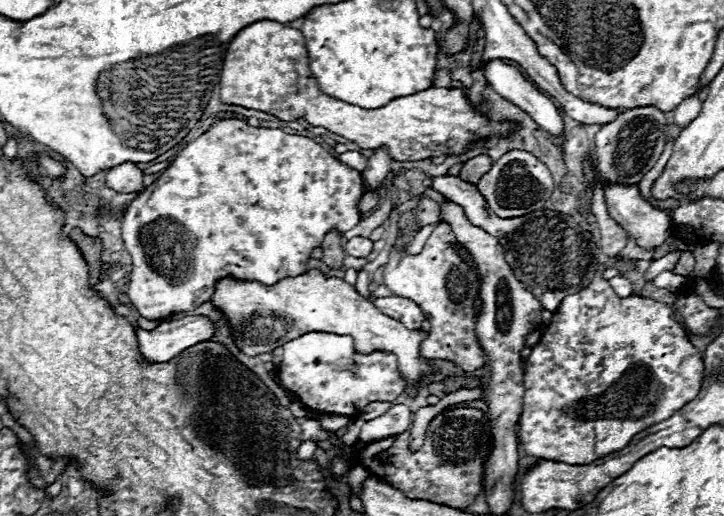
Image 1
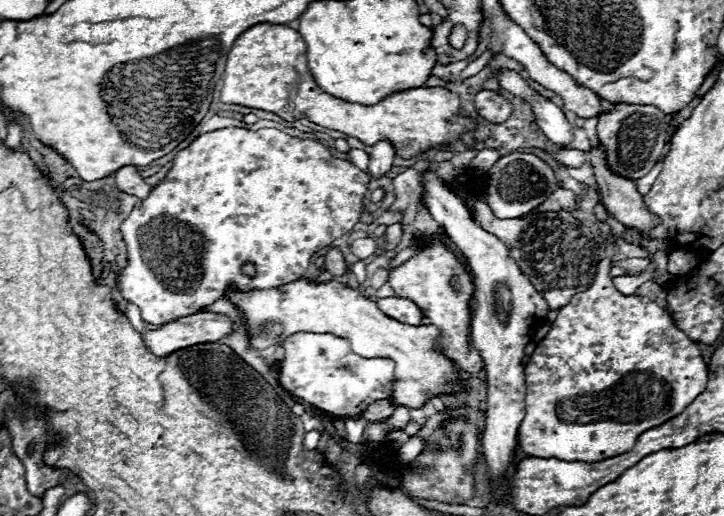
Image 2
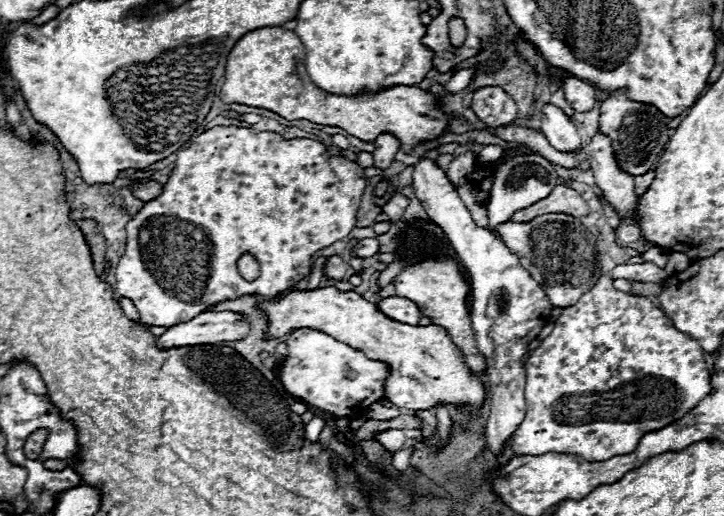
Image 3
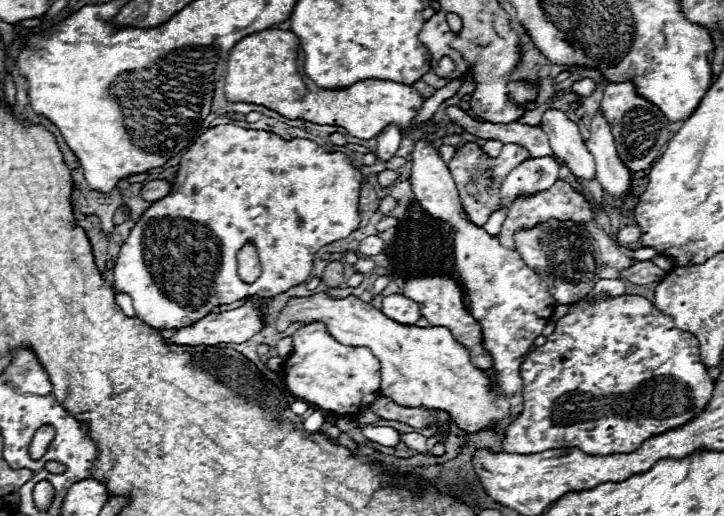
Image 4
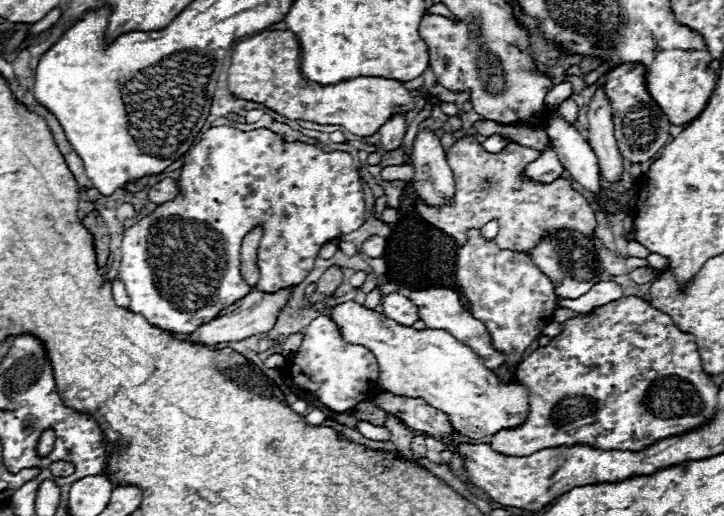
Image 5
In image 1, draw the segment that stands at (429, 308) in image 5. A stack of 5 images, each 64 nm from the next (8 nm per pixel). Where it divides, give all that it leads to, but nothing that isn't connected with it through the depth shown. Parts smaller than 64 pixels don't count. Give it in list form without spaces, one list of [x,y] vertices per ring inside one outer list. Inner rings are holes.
[[[440,224],[432,232],[430,242],[426,242],[426,246],[424,246],[424,250],[420,254],[404,254],[406,246],[404,246],[402,240],[398,240],[396,246],[390,250],[388,264],[384,266],[384,284],[388,286],[388,290],[392,294],[416,302],[424,310],[424,316],[430,320],[432,328],[430,328],[430,336],[422,344],[422,356],[426,356],[426,358],[440,358],[440,360],[452,360],[452,362],[460,364],[460,368],[464,372],[474,372],[474,370],[482,368],[484,362],[486,362],[486,354],[478,346],[478,340],[476,340],[476,334],[474,334],[474,326],[476,326],[474,300],[478,298],[480,280],[478,280],[478,274],[474,272],[474,268],[470,268],[462,260],[462,256],[458,254],[456,244],[458,242],[456,242],[456,238],[454,238],[454,234],[452,234],[448,224]]]

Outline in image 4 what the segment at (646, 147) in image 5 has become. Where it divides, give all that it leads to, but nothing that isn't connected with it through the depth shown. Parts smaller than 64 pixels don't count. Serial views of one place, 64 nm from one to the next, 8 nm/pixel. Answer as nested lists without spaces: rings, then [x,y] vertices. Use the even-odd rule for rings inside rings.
[[[630,80],[606,84],[604,96],[602,96],[602,110],[606,120],[612,126],[612,136],[614,136],[620,160],[624,162],[624,166],[628,166],[634,172],[652,166],[672,138],[672,132],[668,130],[668,124],[670,124],[668,118],[658,110],[656,104],[642,98],[636,92],[634,82]]]

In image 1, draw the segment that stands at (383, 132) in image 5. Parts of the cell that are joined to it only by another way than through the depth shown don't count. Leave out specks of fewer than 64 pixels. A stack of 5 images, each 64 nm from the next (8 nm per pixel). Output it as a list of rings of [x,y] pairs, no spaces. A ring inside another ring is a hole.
[[[384,146],[378,148],[378,152],[368,158],[368,166],[362,172],[362,176],[368,184],[368,190],[378,190],[380,188],[380,184],[386,180],[388,172],[390,172],[390,162],[392,162],[392,158],[390,158],[390,154],[386,154]]]

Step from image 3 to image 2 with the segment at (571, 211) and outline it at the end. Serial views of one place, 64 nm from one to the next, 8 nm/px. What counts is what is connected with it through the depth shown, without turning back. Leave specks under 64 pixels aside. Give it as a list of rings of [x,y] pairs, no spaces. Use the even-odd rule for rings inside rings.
[[[556,188],[556,190],[552,192],[552,196],[548,198],[548,202],[542,202],[536,210],[530,210],[526,216],[534,214],[534,212],[544,212],[544,210],[568,210],[568,208],[578,208],[576,194],[574,194],[572,190]]]

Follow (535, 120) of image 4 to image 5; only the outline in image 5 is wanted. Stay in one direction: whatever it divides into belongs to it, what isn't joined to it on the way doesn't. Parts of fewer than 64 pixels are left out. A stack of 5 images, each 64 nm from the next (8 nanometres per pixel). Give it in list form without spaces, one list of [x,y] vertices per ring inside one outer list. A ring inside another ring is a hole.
[[[560,82],[552,88],[552,92],[546,96],[546,108],[558,108],[566,98],[572,94],[572,84],[570,82]]]

